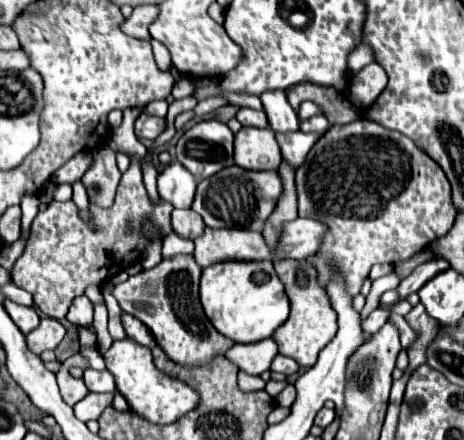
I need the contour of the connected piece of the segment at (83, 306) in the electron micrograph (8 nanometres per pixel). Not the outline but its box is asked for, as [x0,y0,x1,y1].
[66,294,94,326]

